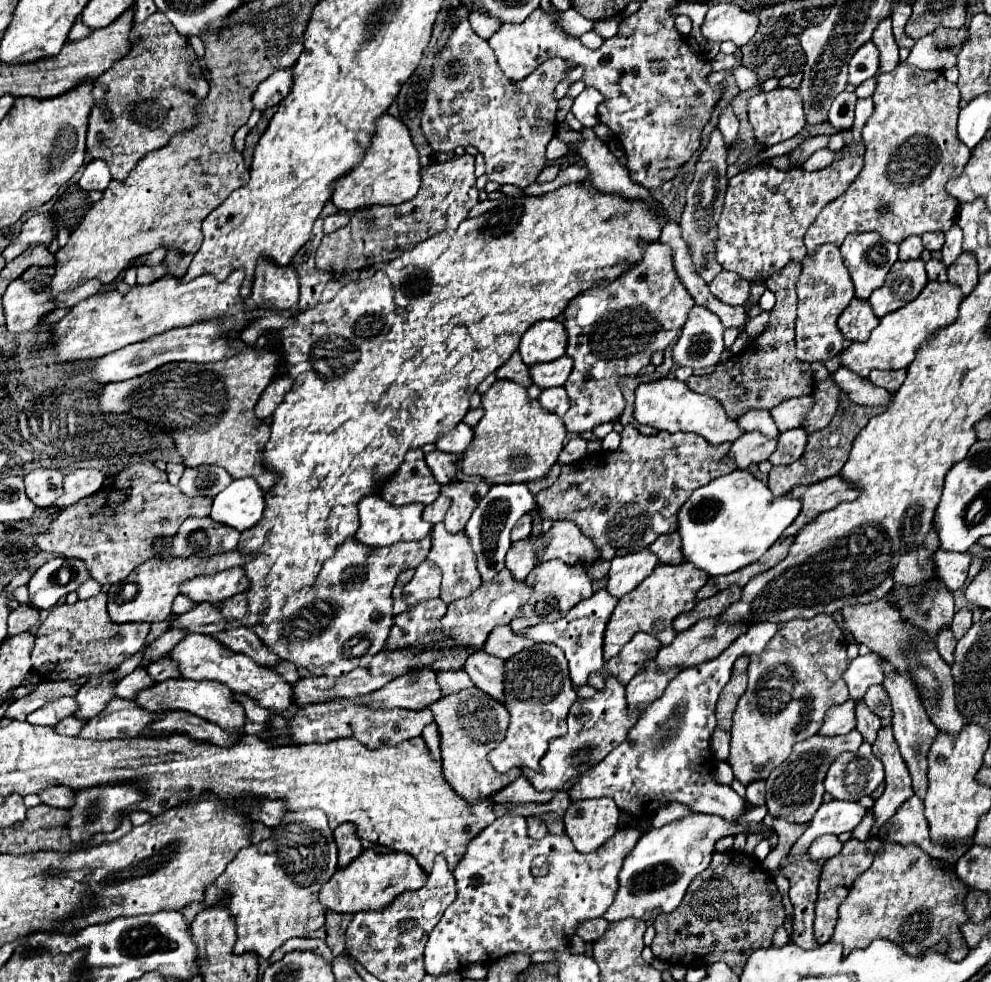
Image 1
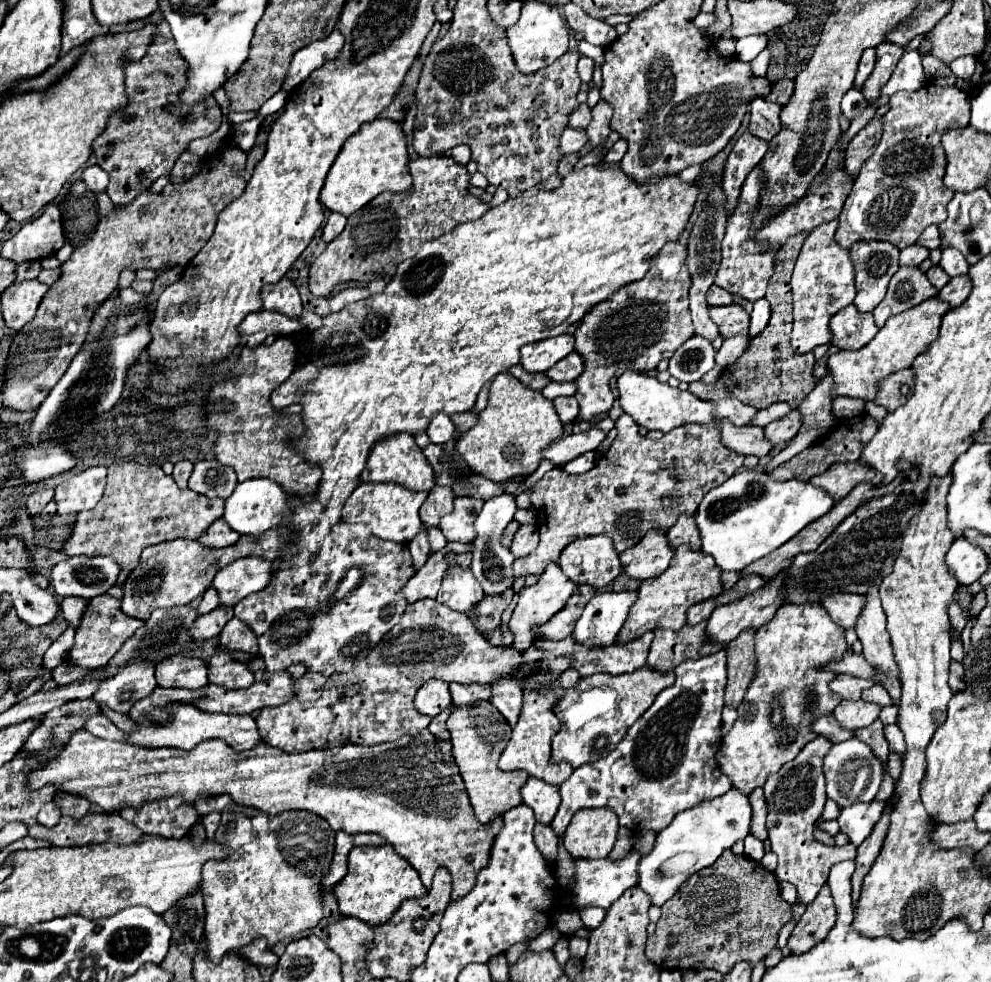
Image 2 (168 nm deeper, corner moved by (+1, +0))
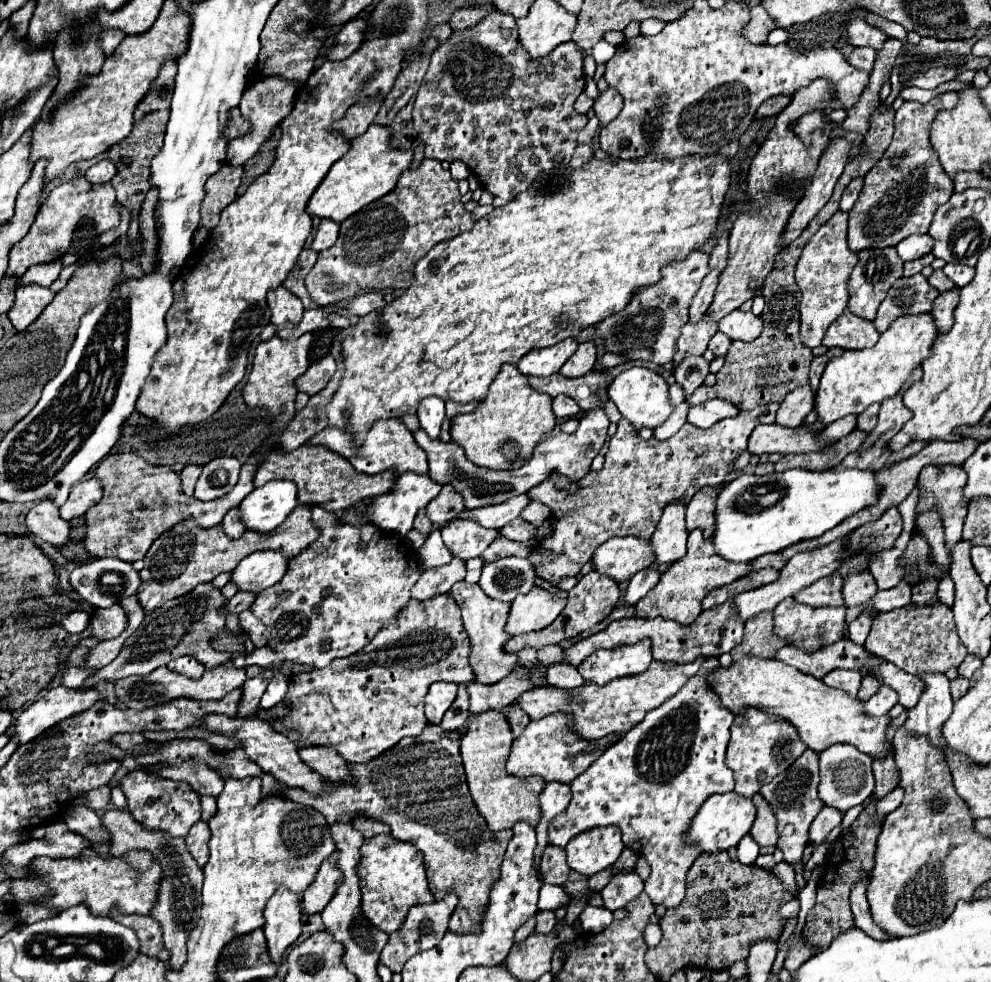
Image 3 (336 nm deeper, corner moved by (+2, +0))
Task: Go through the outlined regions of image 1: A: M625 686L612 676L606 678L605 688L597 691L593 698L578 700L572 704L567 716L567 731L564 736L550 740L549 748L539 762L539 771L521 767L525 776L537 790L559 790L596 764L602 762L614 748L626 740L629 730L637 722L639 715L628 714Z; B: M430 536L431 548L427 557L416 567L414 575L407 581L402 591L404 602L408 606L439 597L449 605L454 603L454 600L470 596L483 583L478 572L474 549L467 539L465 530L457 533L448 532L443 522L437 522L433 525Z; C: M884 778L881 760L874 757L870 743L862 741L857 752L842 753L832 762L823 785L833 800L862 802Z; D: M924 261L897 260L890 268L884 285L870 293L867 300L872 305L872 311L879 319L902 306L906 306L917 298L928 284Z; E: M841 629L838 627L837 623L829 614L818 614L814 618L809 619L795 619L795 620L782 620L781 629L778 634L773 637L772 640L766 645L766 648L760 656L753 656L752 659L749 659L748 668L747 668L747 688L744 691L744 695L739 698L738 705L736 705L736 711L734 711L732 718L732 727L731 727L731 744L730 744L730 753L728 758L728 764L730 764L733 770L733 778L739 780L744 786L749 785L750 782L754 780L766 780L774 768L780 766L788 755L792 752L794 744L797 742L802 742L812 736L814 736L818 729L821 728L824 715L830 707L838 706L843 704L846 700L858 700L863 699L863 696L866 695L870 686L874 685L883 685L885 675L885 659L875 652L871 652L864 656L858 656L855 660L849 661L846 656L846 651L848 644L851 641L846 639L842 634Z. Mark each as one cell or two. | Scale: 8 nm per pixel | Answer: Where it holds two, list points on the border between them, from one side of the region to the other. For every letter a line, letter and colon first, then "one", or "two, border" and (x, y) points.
A: one
B: two, border (425, 558), (440, 570), (439, 596)
C: one
D: one
E: two, border (849, 661), (848, 666), (842, 673), (842, 679), (845, 682), (850, 698)

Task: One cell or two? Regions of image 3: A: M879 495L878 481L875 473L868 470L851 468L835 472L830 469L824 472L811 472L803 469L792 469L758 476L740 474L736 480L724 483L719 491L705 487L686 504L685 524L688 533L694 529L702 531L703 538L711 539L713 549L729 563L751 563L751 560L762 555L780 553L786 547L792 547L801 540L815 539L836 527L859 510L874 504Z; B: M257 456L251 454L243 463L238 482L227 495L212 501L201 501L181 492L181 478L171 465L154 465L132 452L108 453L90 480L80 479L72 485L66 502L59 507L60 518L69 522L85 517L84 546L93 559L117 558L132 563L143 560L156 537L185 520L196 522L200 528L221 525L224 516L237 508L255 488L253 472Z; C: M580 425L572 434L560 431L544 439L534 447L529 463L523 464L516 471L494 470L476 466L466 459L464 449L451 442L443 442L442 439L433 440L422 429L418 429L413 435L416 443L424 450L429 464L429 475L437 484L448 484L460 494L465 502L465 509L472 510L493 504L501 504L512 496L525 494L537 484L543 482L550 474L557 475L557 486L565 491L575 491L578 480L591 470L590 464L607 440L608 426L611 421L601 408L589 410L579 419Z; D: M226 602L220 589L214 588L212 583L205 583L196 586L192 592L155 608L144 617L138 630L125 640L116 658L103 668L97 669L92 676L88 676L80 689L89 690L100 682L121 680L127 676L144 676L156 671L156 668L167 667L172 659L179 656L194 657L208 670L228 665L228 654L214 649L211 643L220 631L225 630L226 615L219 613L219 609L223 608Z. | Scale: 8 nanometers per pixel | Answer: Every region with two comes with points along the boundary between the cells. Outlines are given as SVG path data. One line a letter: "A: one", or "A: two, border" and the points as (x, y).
A: two, border (717, 491), (712, 505), (714, 527), (710, 538)
B: two, border (94, 477), (100, 481), (102, 495), (85, 516)
C: one
D: one

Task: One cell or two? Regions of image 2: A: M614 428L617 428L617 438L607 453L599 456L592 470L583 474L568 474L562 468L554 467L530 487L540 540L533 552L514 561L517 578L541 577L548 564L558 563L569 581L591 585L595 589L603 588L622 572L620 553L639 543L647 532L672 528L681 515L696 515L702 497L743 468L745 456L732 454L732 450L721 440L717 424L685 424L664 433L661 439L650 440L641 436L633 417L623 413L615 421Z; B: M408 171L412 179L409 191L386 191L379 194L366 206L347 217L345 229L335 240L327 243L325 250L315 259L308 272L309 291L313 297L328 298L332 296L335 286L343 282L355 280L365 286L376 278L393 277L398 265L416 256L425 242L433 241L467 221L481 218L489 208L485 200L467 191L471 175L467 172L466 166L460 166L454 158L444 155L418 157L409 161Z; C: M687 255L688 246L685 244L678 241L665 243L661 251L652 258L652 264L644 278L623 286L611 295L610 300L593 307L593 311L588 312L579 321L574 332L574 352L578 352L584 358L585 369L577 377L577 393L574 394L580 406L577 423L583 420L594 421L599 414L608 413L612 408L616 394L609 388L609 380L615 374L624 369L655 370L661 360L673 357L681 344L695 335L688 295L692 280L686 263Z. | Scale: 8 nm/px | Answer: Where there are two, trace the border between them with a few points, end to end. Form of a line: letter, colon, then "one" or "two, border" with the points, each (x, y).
A: two, border (620, 552), (607, 535), (593, 534), (571, 541), (560, 552), (558, 562)
B: one
C: one

